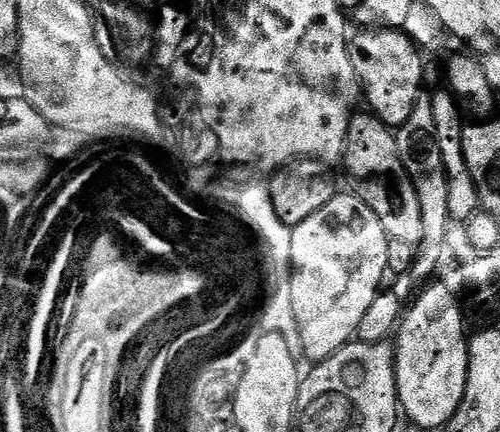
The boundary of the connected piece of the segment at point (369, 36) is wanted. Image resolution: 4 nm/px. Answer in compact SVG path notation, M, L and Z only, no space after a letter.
M362 29L359 35L351 34L348 39L350 60L356 69L361 94L370 102L369 110L391 129L402 127L412 109L416 108L422 87L422 55L417 43L402 29L384 31L381 29Z

